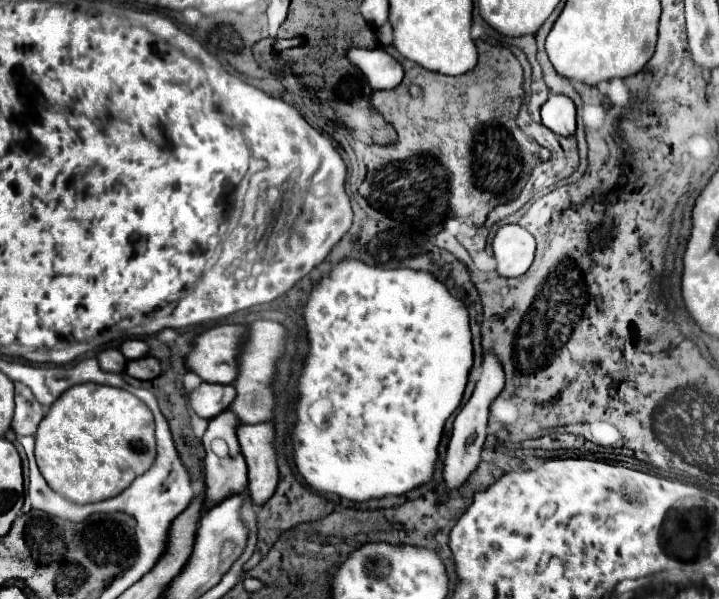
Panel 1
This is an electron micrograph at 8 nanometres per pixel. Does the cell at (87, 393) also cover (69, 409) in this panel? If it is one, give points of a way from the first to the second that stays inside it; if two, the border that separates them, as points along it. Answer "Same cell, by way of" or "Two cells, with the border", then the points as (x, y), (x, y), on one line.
Same cell, by way of (69, 394)

